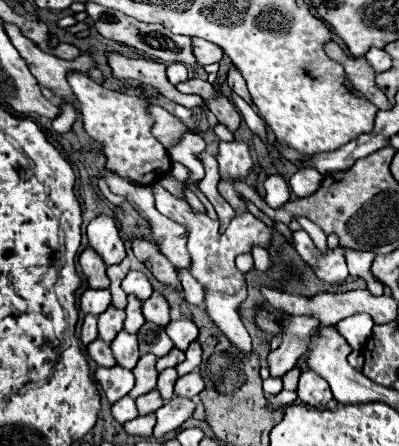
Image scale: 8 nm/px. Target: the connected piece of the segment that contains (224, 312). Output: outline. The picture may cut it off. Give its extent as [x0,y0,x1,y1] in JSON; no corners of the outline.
[151,184,273,352]

